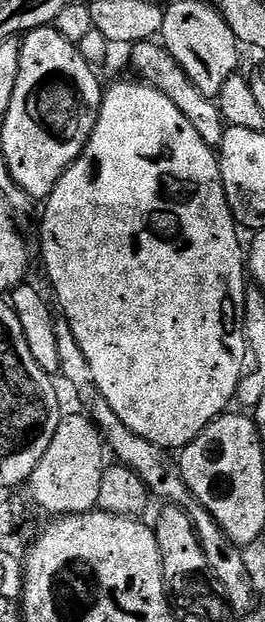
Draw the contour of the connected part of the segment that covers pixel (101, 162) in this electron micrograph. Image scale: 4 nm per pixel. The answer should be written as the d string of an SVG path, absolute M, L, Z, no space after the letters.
M141 80L133 81L114 82L111 86L107 85L105 87L102 96L102 106L98 110L98 119L94 125L94 131L89 140L86 141L86 147L83 148L81 156L60 176L60 180L50 194L50 197L45 199L44 206L46 206L46 211L42 214L42 262L46 265L46 274L50 277L50 286L54 289L55 296L58 297L58 306L62 309L61 317L71 326L72 334L80 346L80 351L84 354L84 359L87 361L87 371L90 380L99 392L103 394L103 398L108 402L109 408L112 408L120 421L126 424L137 437L150 441L152 445L159 446L166 452L171 452L171 450L178 452L181 451L183 446L188 445L208 423L214 422L221 414L227 413L229 406L226 405L229 402L233 403L235 401L238 381L242 375L242 367L245 363L246 351L248 349L248 338L244 333L241 320L242 307L246 305L248 274L244 269L244 246L243 243L242 246L238 243L238 233L240 233L240 230L235 223L234 215L230 212L230 205L222 187L217 153L204 140L200 140L200 132L196 132L196 128L192 128L192 124L188 124L188 116L184 116L184 112L180 112L180 108L176 108L176 104L172 104L172 100L168 100L168 96L164 96L164 92L147 86Z

